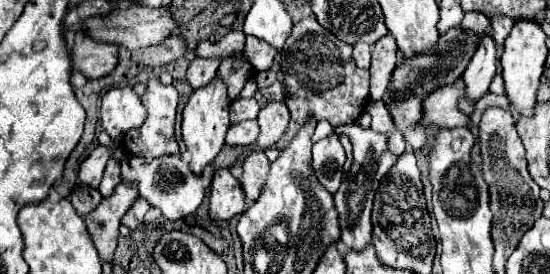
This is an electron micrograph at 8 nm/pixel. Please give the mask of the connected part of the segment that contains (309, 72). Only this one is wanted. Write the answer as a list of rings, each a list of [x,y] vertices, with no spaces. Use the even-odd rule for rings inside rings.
[[[309,16],[293,26],[291,36],[281,50],[281,72],[283,88],[289,88],[285,104],[291,112],[291,122],[285,136],[277,142],[277,148],[283,150],[291,144],[293,136],[303,128],[309,118],[315,122],[329,120],[333,128],[341,124],[353,124],[365,110],[369,98],[369,72],[359,70],[353,64],[353,48],[333,34],[329,34],[315,16]]]

